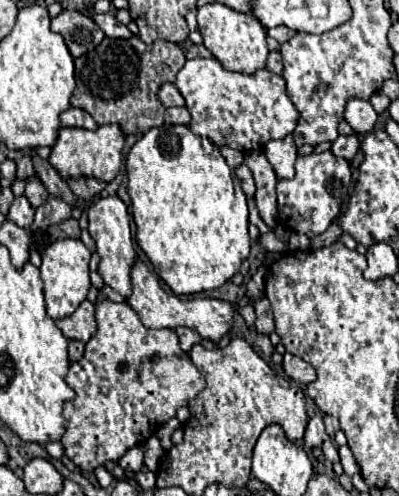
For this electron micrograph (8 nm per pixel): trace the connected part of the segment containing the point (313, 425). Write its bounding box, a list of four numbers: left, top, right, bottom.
[304,412,329,448]

